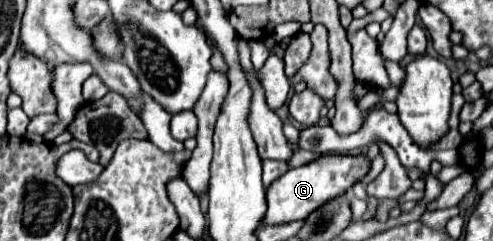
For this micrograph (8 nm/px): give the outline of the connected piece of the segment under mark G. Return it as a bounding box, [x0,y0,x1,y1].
[263,155,371,223]

